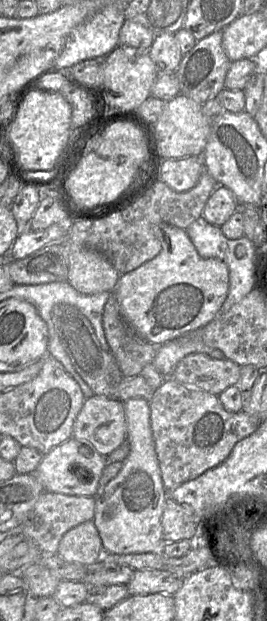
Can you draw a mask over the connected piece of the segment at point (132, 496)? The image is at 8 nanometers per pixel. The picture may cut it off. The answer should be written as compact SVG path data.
M131 398L123 403L127 422L126 441L129 443L130 453L120 472L105 486L102 496L85 496L96 499L93 520L106 555L160 550L163 544L161 519L169 496L163 485L155 450L150 423L150 403L143 398Z

